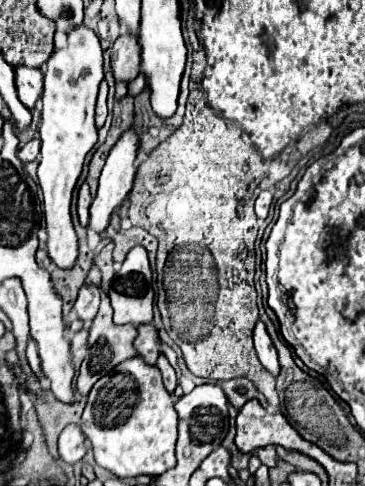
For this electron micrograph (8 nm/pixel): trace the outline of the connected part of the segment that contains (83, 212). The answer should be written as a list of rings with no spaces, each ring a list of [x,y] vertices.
[[[83,183],[81,189],[79,189],[79,205],[77,205],[79,221],[81,221],[83,227],[87,227],[87,223],[89,223],[89,207],[91,207],[91,201],[93,201],[93,199],[91,199],[89,187],[87,187],[87,183]]]

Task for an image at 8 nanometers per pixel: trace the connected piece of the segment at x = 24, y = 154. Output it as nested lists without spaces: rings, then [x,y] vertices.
[[[39,139],[29,141],[29,143],[17,153],[17,157],[19,157],[23,163],[29,163],[29,161],[37,159],[37,155],[39,155]]]

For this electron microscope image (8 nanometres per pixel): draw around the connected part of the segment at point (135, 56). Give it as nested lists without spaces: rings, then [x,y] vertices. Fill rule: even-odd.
[[[123,33],[111,47],[111,65],[117,81],[133,81],[139,75],[141,47],[137,33]]]

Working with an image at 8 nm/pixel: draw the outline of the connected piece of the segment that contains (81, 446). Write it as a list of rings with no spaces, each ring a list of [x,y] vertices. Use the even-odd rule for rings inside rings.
[[[67,425],[59,437],[59,455],[65,463],[75,465],[87,453],[87,441],[79,425]]]

